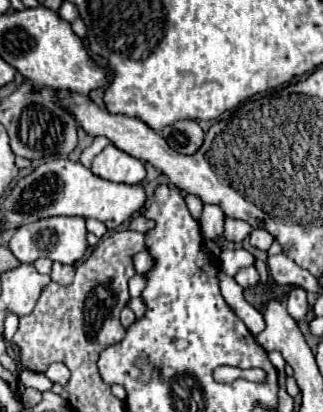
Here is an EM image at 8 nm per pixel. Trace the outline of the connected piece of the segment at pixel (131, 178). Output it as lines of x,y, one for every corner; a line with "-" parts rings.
107,144
91,164
91,170
109,180
109,182
125,182
125,184
139,184
145,178
145,164
139,158
129,156
127,152
119,150
113,144

